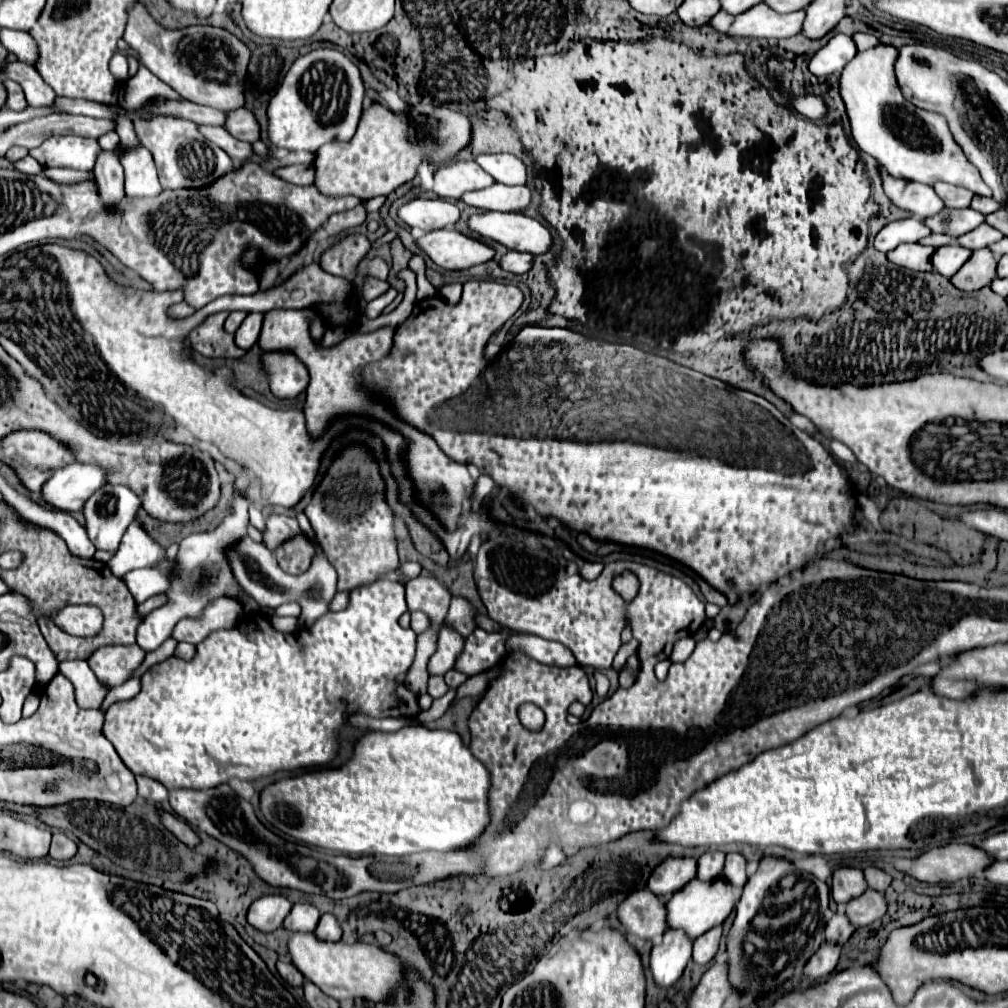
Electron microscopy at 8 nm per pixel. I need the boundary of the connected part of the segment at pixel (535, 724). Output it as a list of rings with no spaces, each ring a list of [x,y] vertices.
[[[525,703],[517,713],[519,713],[519,721],[521,721],[521,725],[525,725],[527,729],[531,729],[531,731],[539,731],[539,729],[543,727],[543,711],[541,711],[537,705]]]

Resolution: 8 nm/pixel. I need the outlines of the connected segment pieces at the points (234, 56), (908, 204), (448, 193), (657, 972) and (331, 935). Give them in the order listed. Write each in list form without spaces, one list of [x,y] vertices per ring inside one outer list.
[[[135,1],[135,5],[127,9],[127,25],[123,39],[133,51],[137,51],[139,61],[153,75],[157,75],[161,81],[165,81],[181,97],[187,99],[187,101],[165,101],[163,105],[157,107],[159,113],[185,117],[199,125],[223,127],[227,119],[223,111],[235,111],[245,105],[243,85],[251,51],[241,39],[237,39],[227,29],[211,25],[189,25],[181,29],[167,29],[153,19],[149,9],[141,1]]]
[[[879,165],[879,175],[881,175],[881,181],[883,181],[885,195],[897,207],[911,211],[915,219],[927,217],[931,213],[939,213],[939,209],[945,207],[941,197],[933,191],[931,185],[923,185],[923,183],[893,177],[885,171],[883,165]]]
[[[451,161],[437,169],[433,191],[443,199],[461,199],[467,191],[485,189],[493,183],[495,179],[475,161]]]
[[[667,929],[665,931],[661,943],[655,945],[651,951],[651,973],[659,987],[671,987],[681,977],[685,965],[691,959],[691,947],[693,947],[693,941],[689,939],[689,935],[683,929]]]
[[[329,913],[327,915],[321,915],[321,919],[319,919],[317,929],[313,931],[313,935],[319,941],[339,941],[341,939],[341,933],[339,933],[339,925],[337,925],[335,917],[331,917]]]

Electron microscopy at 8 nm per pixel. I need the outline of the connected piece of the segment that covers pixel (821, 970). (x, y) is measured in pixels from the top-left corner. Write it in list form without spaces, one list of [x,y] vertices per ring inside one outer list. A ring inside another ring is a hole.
[[[825,943],[821,945],[813,957],[807,961],[805,965],[805,975],[815,977],[815,979],[825,979],[837,965],[841,953],[841,945],[833,945],[833,943]]]

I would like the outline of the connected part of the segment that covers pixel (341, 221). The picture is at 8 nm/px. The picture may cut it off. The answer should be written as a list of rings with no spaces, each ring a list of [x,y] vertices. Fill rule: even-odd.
[[[361,201],[355,209],[331,215],[325,229],[327,229],[329,235],[335,235],[335,233],[347,231],[347,229],[351,229],[355,225],[361,225],[365,221],[365,217],[367,217],[367,209],[365,209],[365,201]]]

